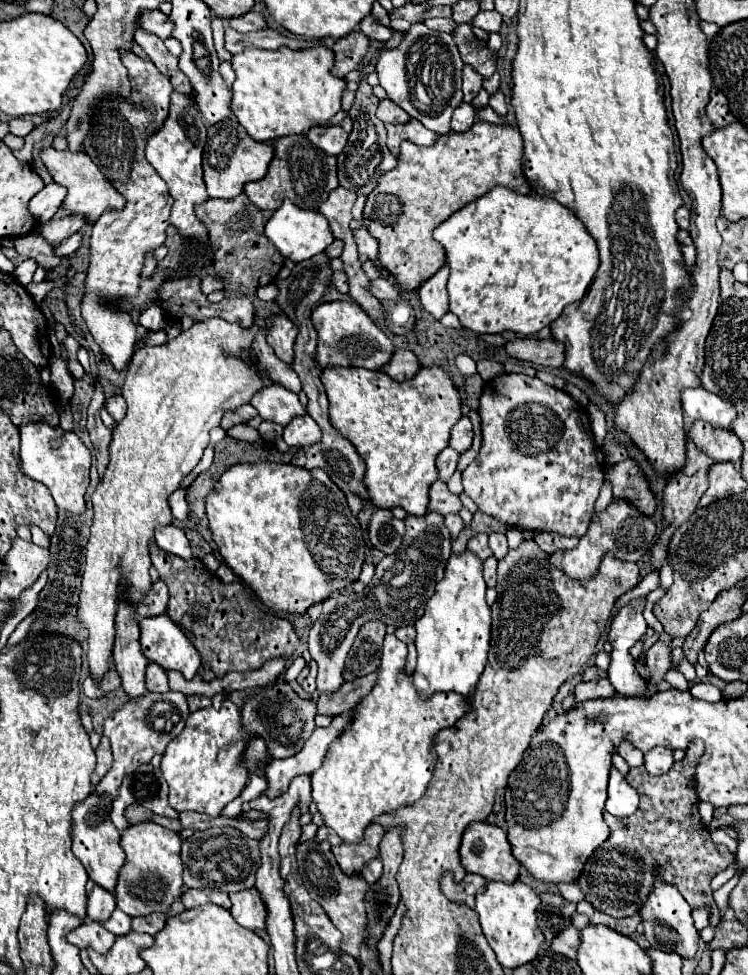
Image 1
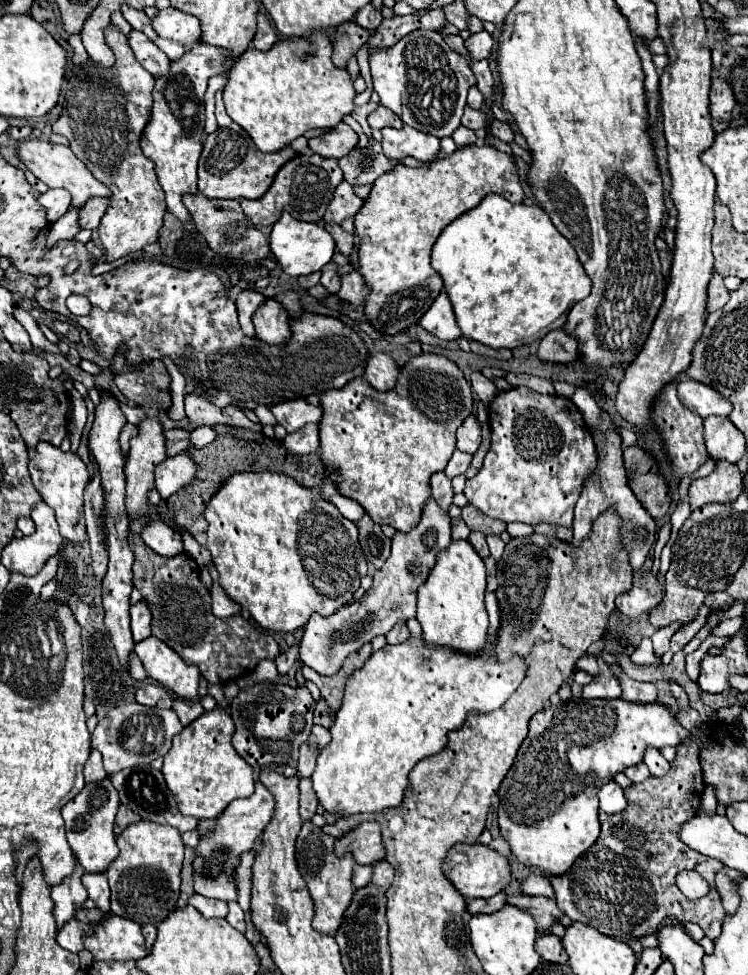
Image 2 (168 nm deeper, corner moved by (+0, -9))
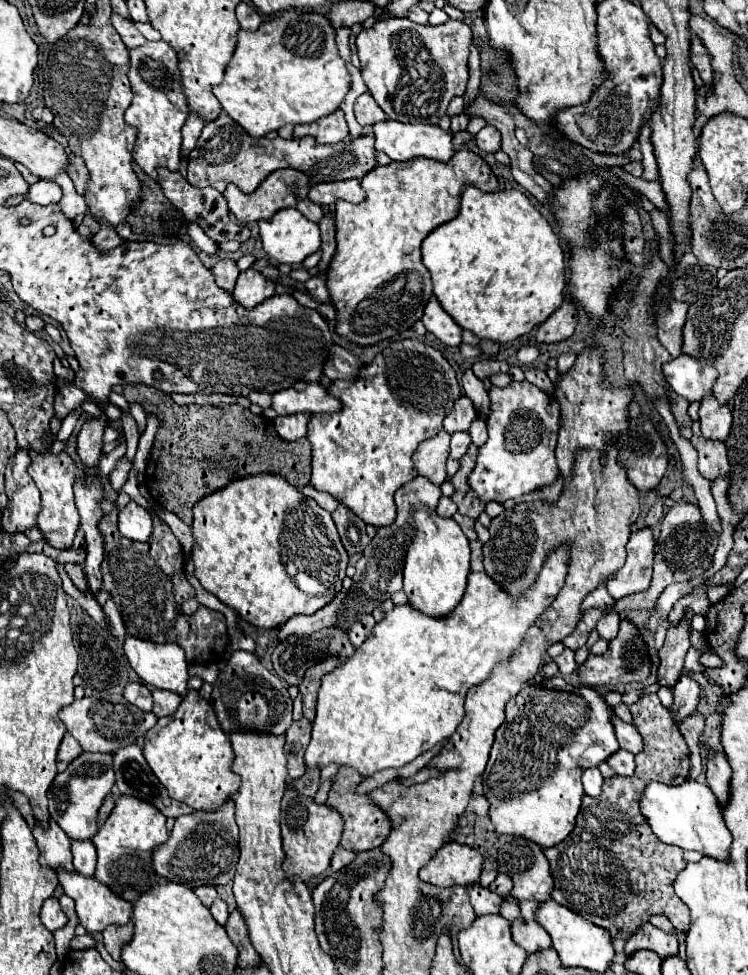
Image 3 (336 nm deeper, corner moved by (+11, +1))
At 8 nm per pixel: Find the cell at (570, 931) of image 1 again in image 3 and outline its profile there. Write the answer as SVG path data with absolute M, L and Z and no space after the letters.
M514 919L512 921L512 939L520 947L524 947L528 953L552 947L552 939L542 929L542 925L536 921L528 921L528 919Z

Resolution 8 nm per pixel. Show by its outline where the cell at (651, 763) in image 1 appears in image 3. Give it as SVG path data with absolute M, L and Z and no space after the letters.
M614 719L614 729L616 729L616 737L618 737L618 743L622 749L626 749L634 755L642 753L642 747L644 747L642 735L636 731L634 725L624 723L622 719Z

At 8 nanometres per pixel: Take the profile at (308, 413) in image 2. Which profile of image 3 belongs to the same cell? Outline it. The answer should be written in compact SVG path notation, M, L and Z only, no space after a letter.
M308 385L304 391L284 389L274 393L272 409L278 415L294 413L334 413L340 409L338 399L330 397L324 385Z

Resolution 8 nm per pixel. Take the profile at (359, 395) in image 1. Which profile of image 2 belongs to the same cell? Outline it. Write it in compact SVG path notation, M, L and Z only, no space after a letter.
M421 353L421 355L411 357L411 359L401 367L399 377L397 377L397 385L395 385L391 391L379 393L379 391L375 391L369 383L365 383L363 379L353 379L351 383L347 383L347 385L341 387L341 389L331 389L331 391L323 393L323 395L321 395L321 407L323 407L323 419L321 419L321 423L319 423L321 461L323 461L325 469L329 471L329 479L335 481L339 495L357 501L357 503L365 509L365 513L367 513L377 525L391 525L393 529L397 529L397 531L401 531L401 533L409 533L409 531L421 521L421 509L423 509L427 497L431 495L431 491L429 491L429 477L431 477L433 473L445 469L447 461L451 459L451 455L453 455L453 451L455 451L455 431L457 431L457 427L465 421L465 417L471 415L471 411L473 411L473 393L471 393L469 383L465 381L463 373L459 371L459 367L457 367L453 361L449 361L447 357L443 357L443 355Z

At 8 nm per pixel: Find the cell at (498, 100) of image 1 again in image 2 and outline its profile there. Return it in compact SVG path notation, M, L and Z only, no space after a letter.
M493 119L493 121L491 121L489 131L491 131L491 135L493 135L493 137L501 139L503 143L513 143L513 131L511 131L511 127L509 127L509 125L505 125L505 123L501 123L501 121Z

